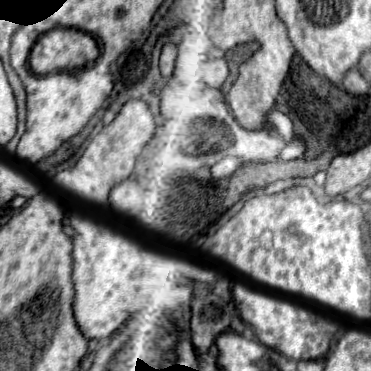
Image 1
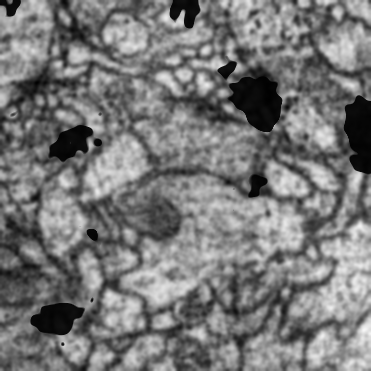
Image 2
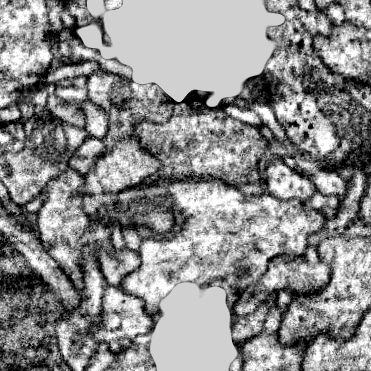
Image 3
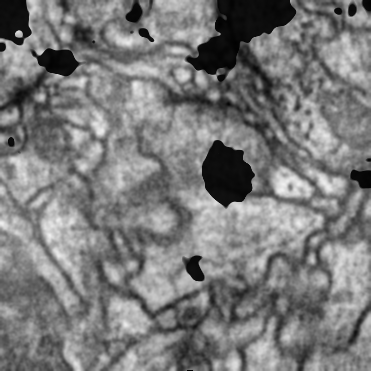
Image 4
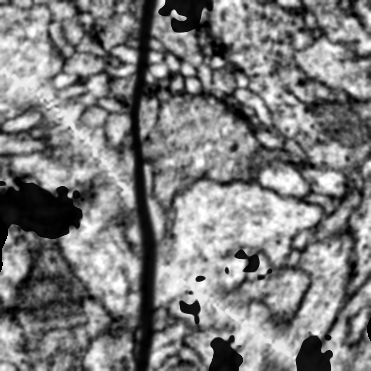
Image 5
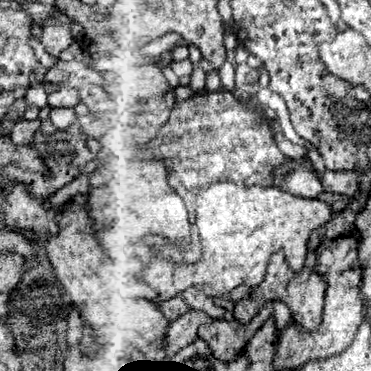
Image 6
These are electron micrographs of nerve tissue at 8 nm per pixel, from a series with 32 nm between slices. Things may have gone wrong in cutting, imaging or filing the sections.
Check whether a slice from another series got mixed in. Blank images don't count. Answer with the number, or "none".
1

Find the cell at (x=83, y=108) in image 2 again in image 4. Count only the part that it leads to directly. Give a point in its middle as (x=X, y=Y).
(x=100, y=122)

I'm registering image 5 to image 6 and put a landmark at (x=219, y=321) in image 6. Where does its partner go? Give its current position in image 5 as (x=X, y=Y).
(x=209, y=332)

